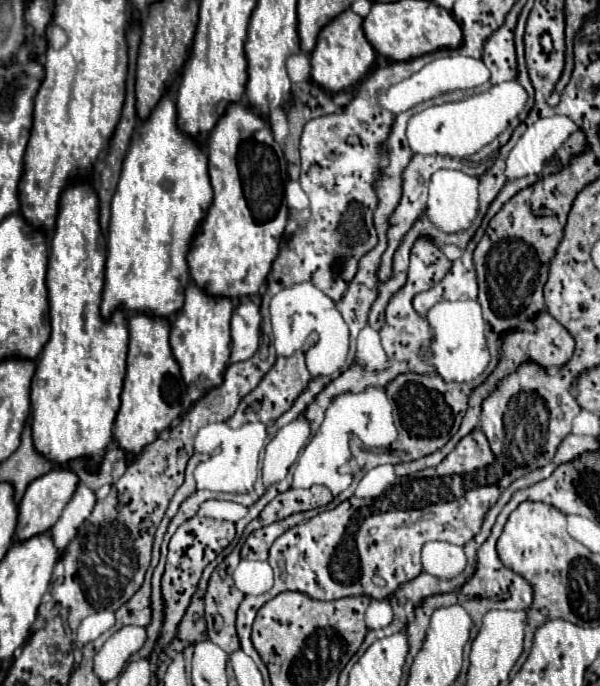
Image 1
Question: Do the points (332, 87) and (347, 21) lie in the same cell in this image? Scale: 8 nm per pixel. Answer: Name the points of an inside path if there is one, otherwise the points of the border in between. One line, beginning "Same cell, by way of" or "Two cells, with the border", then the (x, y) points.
Same cell, by way of (332, 80), (350, 53)

